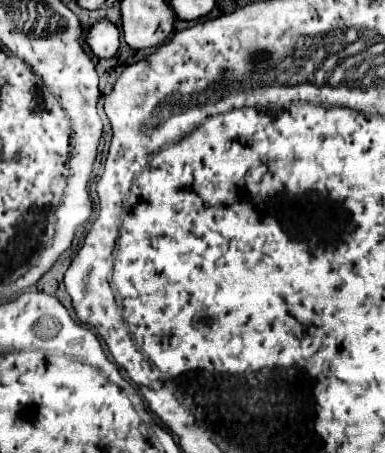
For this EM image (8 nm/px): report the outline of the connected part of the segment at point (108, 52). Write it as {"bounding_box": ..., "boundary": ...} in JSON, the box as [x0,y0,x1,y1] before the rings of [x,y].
{"bounding_box":[84,18,120,58],"boundary":[[[98,18],[90,24],[84,40],[98,58],[112,58],[118,52],[120,30],[108,18]]]}

